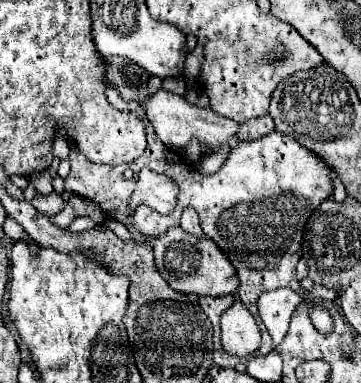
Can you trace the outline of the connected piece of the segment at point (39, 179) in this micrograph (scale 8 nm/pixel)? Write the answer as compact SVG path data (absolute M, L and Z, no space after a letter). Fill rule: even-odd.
M54 158L54 162L52 162L52 168L46 172L46 170L40 170L40 172L34 172L34 174L30 174L28 176L28 182L36 188L36 190L40 190L42 194L50 194L52 192L52 178L56 176L56 168L58 168L58 158Z

